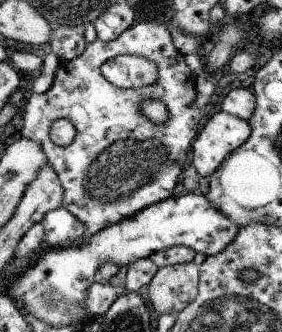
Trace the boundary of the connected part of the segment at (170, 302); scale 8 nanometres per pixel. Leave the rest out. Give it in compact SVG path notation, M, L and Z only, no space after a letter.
M193 261L189 263L162 267L153 276L149 284L149 305L154 316L172 313L176 316L197 297L199 283L199 266Z

